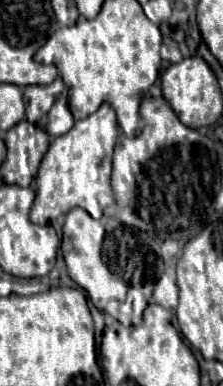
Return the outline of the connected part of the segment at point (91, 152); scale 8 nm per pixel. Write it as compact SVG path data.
M102 104L92 116L78 120L68 134L54 138L34 181L35 199L30 220L44 225L76 206L84 208L92 218L100 218L106 206L114 204L111 173L116 140L118 122L110 104Z

